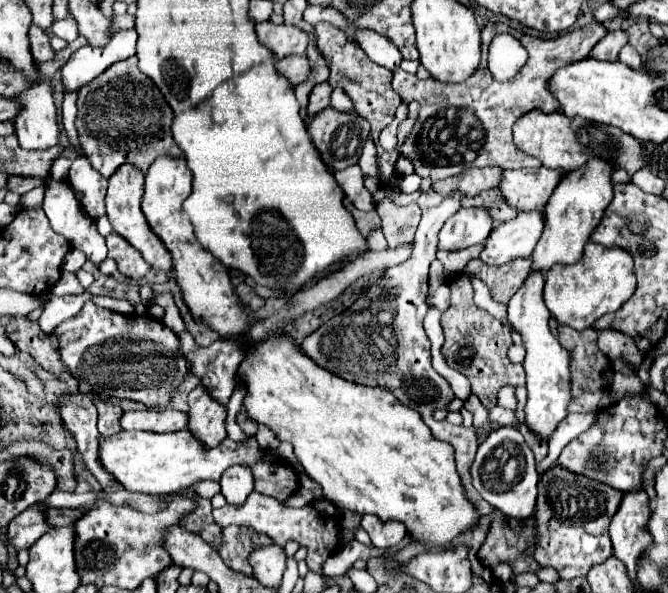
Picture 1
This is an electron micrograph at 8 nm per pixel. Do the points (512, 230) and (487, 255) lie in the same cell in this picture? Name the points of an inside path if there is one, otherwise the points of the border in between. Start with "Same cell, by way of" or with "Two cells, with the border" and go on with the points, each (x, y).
Same cell, by way of (501, 244)

